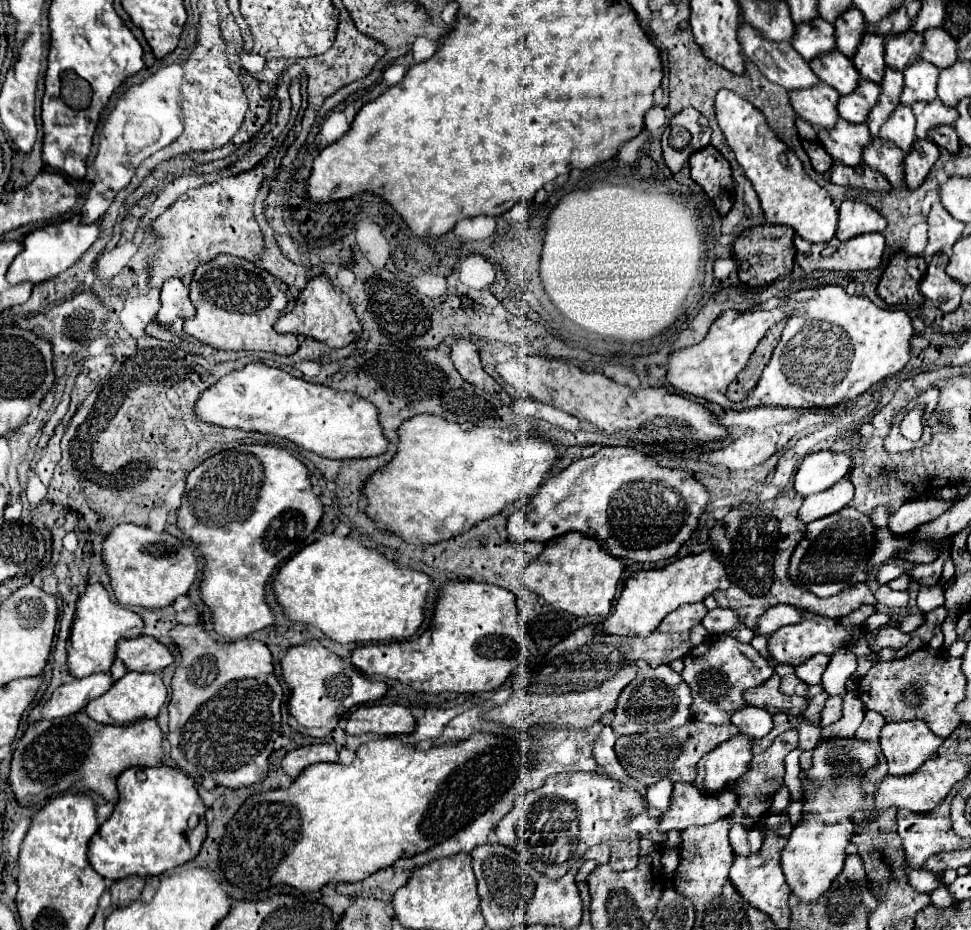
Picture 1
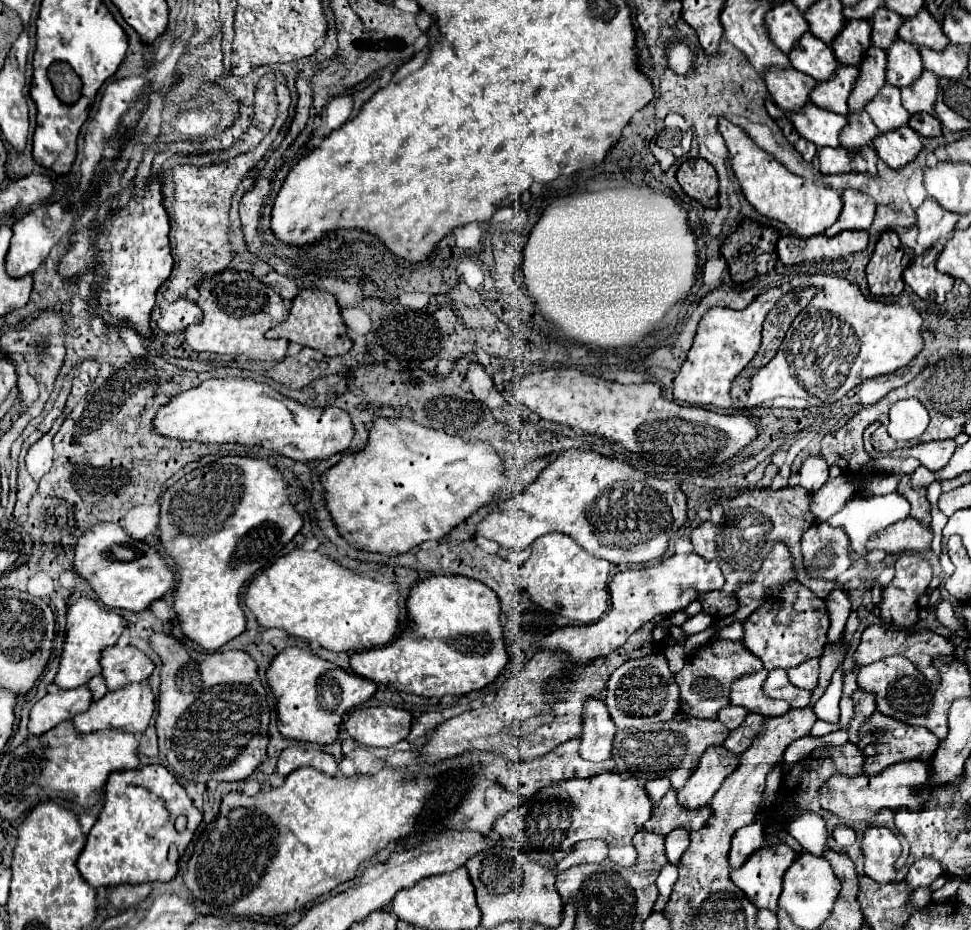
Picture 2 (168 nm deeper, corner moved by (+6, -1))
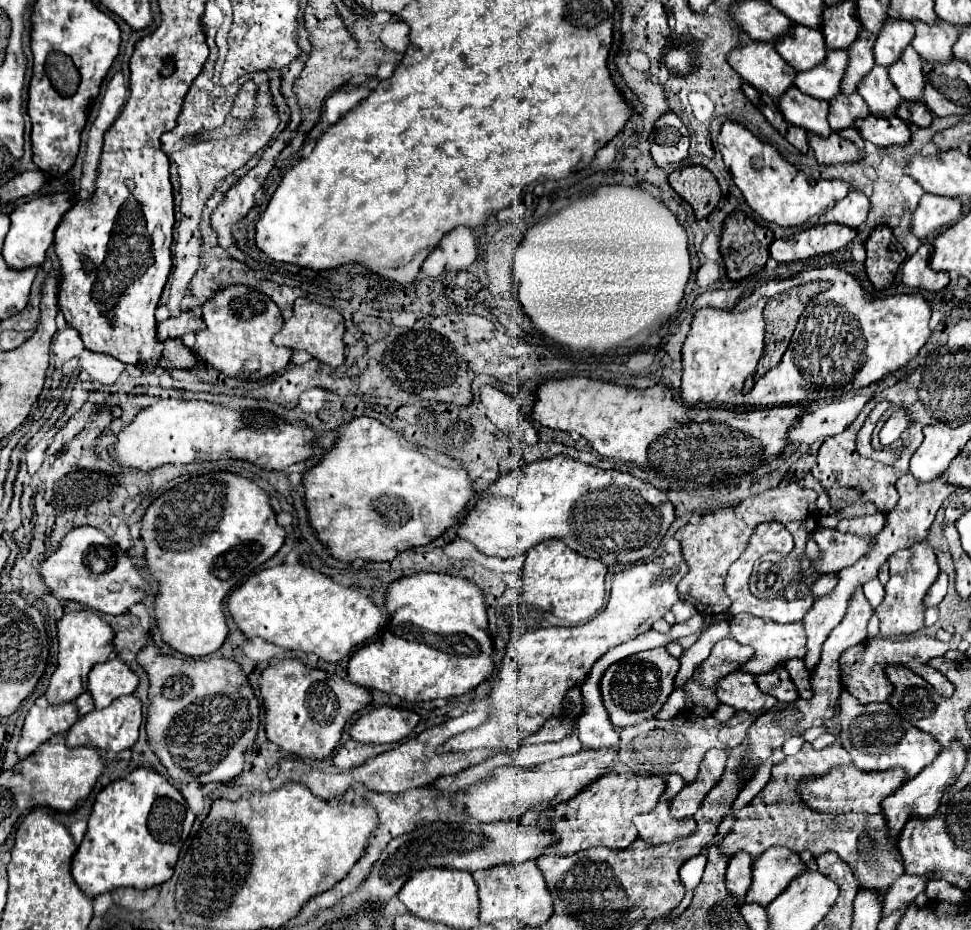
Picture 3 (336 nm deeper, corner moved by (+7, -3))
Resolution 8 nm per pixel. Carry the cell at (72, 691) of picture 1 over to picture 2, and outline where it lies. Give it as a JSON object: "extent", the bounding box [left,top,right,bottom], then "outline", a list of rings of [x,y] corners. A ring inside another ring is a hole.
{"extent":[28,685,92,735],"outline":[[[84,685],[78,689],[60,689],[42,697],[30,711],[28,729],[32,735],[42,735],[54,725],[76,717],[92,703],[92,691]]]}

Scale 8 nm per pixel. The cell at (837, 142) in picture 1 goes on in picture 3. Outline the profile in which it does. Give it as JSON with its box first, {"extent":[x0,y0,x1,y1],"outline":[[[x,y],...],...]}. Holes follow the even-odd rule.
{"extent":[779,87,831,137],"outline":[[[793,87],[781,95],[779,109],[789,123],[803,127],[809,135],[827,137],[831,133],[831,127],[827,123],[829,103],[823,99],[813,99],[811,95],[805,95]]]}

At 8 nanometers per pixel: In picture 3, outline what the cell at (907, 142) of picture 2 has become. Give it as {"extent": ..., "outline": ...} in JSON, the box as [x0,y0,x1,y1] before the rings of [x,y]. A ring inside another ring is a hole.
{"extent":[855,115,911,147],"outline":[[[867,115],[865,119],[859,119],[855,123],[855,129],[863,135],[863,139],[871,141],[877,147],[907,145],[911,137],[907,123],[897,115],[893,119],[873,119],[873,115]]]}

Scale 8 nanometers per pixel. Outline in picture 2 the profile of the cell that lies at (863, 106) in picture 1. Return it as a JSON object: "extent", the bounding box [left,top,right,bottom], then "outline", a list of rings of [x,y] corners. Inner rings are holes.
{"extent":[810,65,858,115],"outline":[[[840,65],[836,75],[824,83],[818,83],[810,93],[814,105],[822,109],[830,109],[838,115],[848,115],[848,97],[854,89],[854,81],[858,79],[858,67]]]}

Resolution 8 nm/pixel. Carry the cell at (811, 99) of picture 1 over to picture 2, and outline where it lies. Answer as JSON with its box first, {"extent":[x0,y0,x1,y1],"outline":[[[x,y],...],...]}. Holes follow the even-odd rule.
{"extent":[764,69,816,113],"outline":[[[770,69],[764,73],[766,87],[776,105],[786,113],[796,113],[810,101],[810,89],[816,81],[810,75],[804,75],[796,69]]]}

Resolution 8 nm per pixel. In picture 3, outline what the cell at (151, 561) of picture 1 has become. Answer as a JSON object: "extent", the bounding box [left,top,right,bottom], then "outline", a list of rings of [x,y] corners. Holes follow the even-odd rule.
{"extent":[39,527,149,615],"outline":[[[95,527],[71,529],[59,547],[41,563],[39,575],[57,599],[75,601],[83,607],[107,615],[121,615],[131,605],[141,603],[147,597],[149,583],[133,561],[123,553],[103,531]]]}

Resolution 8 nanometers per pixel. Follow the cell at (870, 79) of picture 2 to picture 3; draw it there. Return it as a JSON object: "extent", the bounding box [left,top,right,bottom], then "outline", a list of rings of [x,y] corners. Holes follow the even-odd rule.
{"extent":[841,29,877,95],"outline":[[[861,29],[855,43],[847,49],[849,65],[847,65],[847,71],[845,71],[845,81],[841,81],[841,91],[845,95],[855,93],[857,83],[873,69],[873,65],[875,65],[875,59],[873,59],[875,39],[877,39],[877,35]]]}

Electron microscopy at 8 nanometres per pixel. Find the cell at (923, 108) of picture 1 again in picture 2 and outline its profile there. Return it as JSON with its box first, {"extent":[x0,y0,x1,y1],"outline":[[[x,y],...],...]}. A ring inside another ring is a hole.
{"extent":[902,69,938,115],"outline":[[[926,69],[912,87],[902,89],[902,103],[910,115],[916,113],[934,115],[936,97],[938,97],[938,77]]]}

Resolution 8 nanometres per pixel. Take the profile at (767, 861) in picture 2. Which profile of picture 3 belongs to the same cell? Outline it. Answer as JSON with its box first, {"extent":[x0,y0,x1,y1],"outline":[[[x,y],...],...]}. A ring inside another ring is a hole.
{"extent":[747,847,807,907],"outline":[[[785,847],[767,849],[753,861],[753,883],[747,891],[747,903],[767,907],[797,875],[805,873],[807,865],[801,857]]]}

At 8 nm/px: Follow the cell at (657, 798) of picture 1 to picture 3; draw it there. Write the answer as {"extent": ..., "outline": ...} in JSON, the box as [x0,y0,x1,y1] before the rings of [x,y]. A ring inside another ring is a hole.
{"extent":[663,775,685,801],"outline":[[[669,775],[669,777],[667,777],[667,787],[665,787],[663,799],[671,801],[671,799],[683,789],[683,785],[685,785],[685,781],[681,779],[681,775]]]}

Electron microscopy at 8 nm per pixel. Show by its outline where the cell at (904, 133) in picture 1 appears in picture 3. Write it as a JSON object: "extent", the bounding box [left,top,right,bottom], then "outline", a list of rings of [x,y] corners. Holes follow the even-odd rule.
{"extent":[857,65,901,117],"outline":[[[875,65],[873,71],[857,85],[857,93],[867,101],[869,111],[877,117],[891,117],[901,103],[901,95],[897,95],[897,87],[893,87],[889,73],[885,67]]]}

